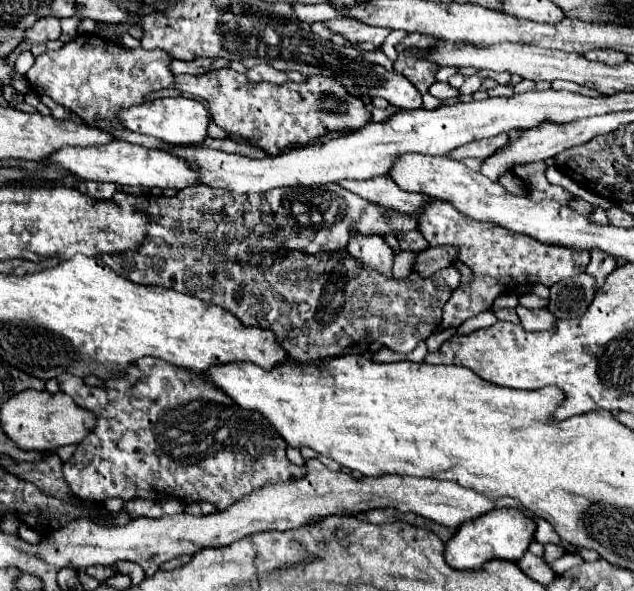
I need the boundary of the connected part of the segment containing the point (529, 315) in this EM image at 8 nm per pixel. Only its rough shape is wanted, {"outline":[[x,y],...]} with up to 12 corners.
{"outline":[[516,308],[526,330],[550,330],[556,318],[546,310]]}

